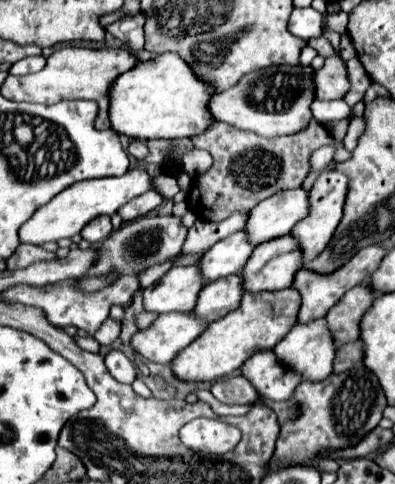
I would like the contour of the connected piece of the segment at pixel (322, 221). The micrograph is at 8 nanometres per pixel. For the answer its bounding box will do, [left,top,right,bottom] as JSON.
[290,170,348,262]

